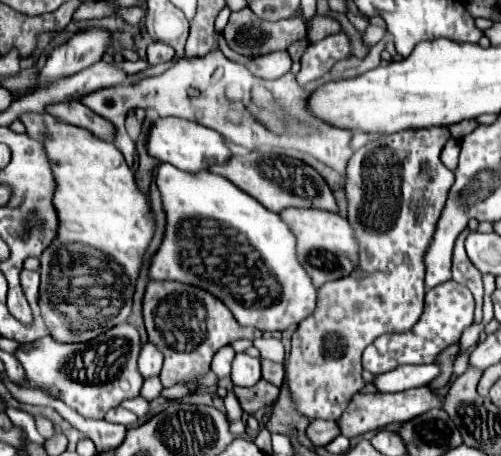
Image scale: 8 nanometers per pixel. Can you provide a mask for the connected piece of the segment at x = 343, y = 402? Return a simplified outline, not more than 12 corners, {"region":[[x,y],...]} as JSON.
{"region":[[448,128],[346,168],[356,274],[326,282],[286,362],[296,410],[338,420],[362,352],[424,306],[454,174]]}

